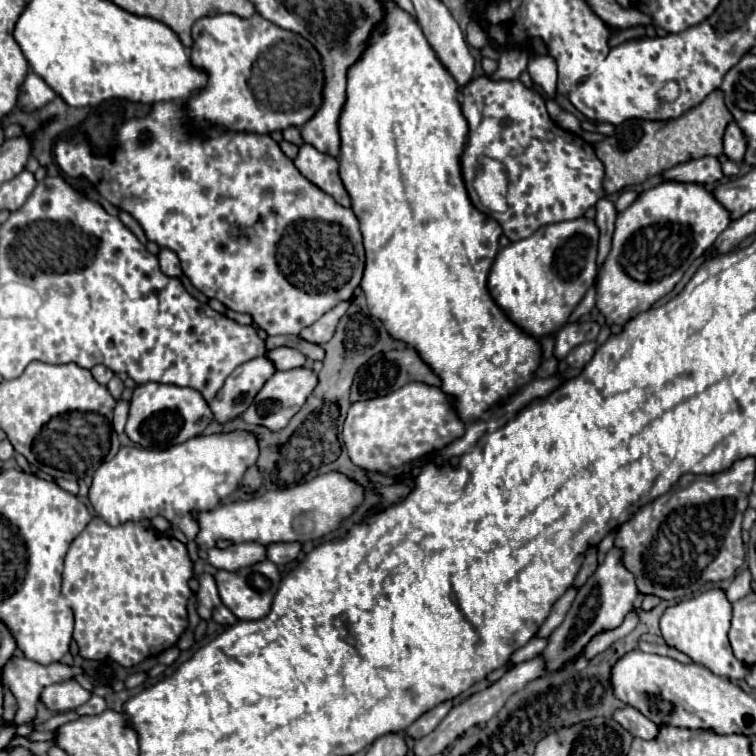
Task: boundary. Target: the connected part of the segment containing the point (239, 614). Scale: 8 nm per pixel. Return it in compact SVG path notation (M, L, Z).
M265 559L265 563L255 563L253 567L243 567L241 571L217 571L215 581L223 605L237 619L263 619L269 613L273 595L277 593L277 587L281 583L281 575L277 565Z

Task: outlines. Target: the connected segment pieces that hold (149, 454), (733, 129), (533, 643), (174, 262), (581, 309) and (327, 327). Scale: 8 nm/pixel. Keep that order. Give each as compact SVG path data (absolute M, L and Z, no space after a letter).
M247 431L193 437L165 451L121 447L109 463L103 463L95 471L89 487L89 501L97 515L113 527L127 521L153 519L155 515L167 517L169 523L173 523L187 535L187 549L191 559L195 561L197 523L191 513L215 509L221 499L229 497L235 491L243 473L247 471L247 467L255 465L257 457L257 439Z
M731 121L725 129L725 135L723 135L723 151L725 155L735 161L735 163L741 163L743 161L743 155L745 155L745 147L747 147L747 141L743 137L743 133L739 131L737 123Z
M535 637L535 639L531 639L525 647L521 647L519 651L515 651L509 661L511 661L513 665L517 665L517 663L523 663L525 659L535 659L537 655L541 655L541 651L547 647L547 643L549 643L549 639Z
M161 249L159 255L157 255L157 259L159 259L161 271L163 271L165 275L169 275L169 277L181 277L179 259L177 259L177 255L175 255L173 251L169 251L169 249Z
M591 287L591 289L587 291L587 295L583 297L583 301L577 305L575 313L577 313L577 315L583 315L583 313L589 313L593 307L595 307L595 287Z
M345 301L345 303L339 303L337 307L333 307L331 311L327 311L317 323L305 327L305 329L299 333L299 337L305 339L305 341L309 341L309 343L317 343L317 345L327 343L327 341L333 337L335 327L337 327L339 319L343 317L343 313L347 311L347 307L349 307L347 301Z

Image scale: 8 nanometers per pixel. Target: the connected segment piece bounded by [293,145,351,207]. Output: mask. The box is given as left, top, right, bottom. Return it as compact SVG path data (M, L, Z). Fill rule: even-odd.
M301 145L293 163L305 179L329 193L339 205L351 207L351 199L339 179L339 161L335 157L317 151L313 145Z

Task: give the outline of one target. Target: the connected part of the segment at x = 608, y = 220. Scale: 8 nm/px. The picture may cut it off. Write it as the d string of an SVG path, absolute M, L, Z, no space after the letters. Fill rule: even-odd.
M601 199L597 203L597 217L595 217L595 225L599 227L599 257L597 263L601 265L611 249L611 235L613 235L613 223L615 223L615 205L607 199Z

